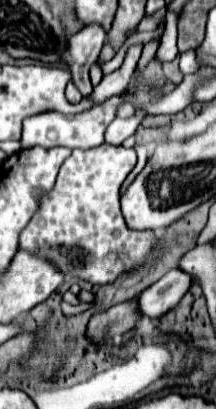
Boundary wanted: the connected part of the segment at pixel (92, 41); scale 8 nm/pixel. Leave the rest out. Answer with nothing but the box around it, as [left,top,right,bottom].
[66,24,106,98]

